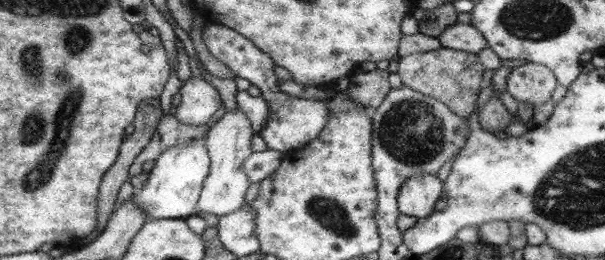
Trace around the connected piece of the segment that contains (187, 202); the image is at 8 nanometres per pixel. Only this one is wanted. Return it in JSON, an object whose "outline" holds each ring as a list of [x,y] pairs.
{"outline":[[[201,135],[197,139],[162,148],[152,169],[147,173],[147,180],[131,195],[131,203],[135,203],[147,215],[145,220],[184,219],[195,214],[203,181],[210,172],[210,155],[205,144],[205,137]]]}

